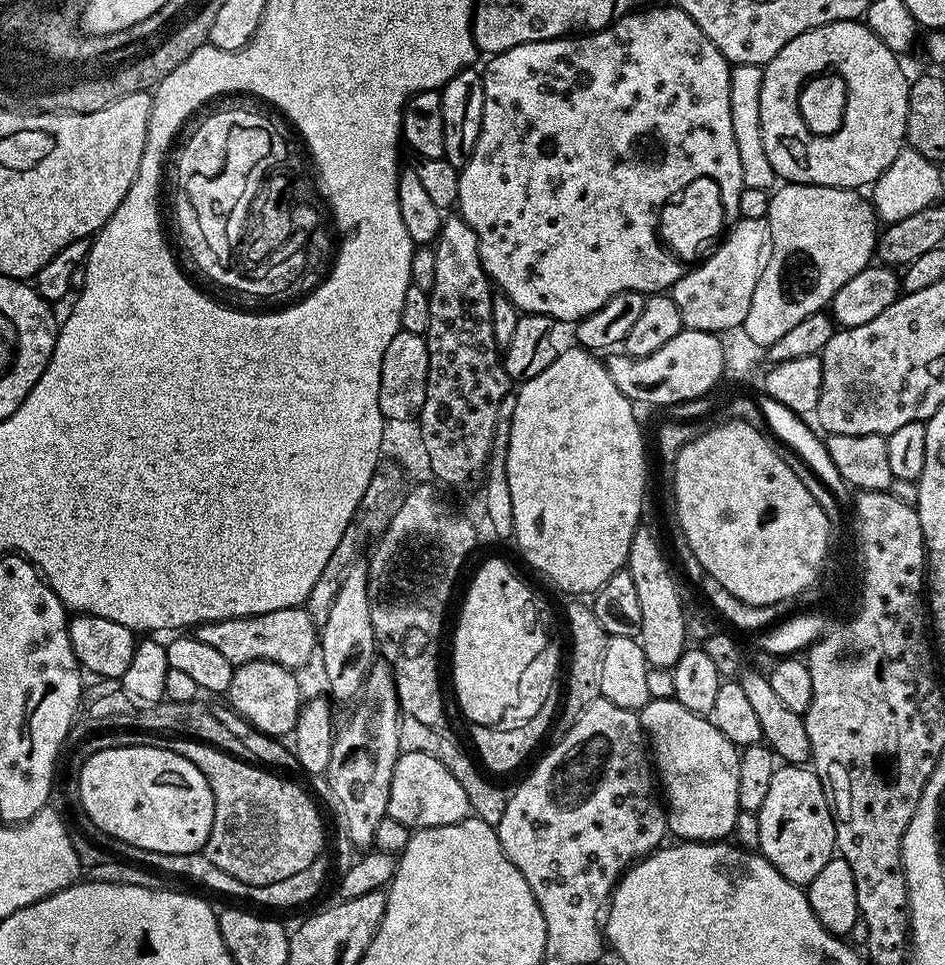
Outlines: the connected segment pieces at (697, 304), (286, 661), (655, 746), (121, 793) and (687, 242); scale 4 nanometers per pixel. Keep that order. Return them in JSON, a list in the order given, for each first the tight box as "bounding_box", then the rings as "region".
[{"bounding_box":[670,218,772,334],"region":[[[741,218],[712,249],[712,256],[680,275],[670,295],[678,306],[678,314],[682,314],[685,328],[725,334],[743,325],[750,310],[750,298],[754,298],[754,286],[758,286],[764,262],[770,258],[772,239],[767,219]]]},{"bounding_box":[194,606,318,670],"region":[[[304,606],[270,610],[257,616],[235,616],[197,624],[194,635],[198,642],[206,642],[206,646],[218,650],[218,654],[222,654],[226,662],[233,666],[255,660],[269,660],[278,662],[278,666],[300,670],[300,667],[311,656],[313,659],[318,652],[318,624]]]},{"bounding_box":[638,698,742,842],"region":[[[675,698],[667,699],[649,699],[648,704],[639,709],[638,715],[650,745],[651,755],[654,757],[658,784],[666,801],[669,833],[680,842],[727,841],[737,831],[736,819],[741,819],[742,816],[738,802],[740,752],[736,745],[730,742],[730,738],[722,734],[722,730],[714,727],[708,716],[699,716],[694,714],[694,710],[686,710],[686,706],[679,704]]]},{"bounding_box":[80,742,214,852],"region":[[[124,742],[121,748],[104,748],[94,753],[80,768],[80,804],[93,826],[101,828],[112,840],[121,840],[147,852],[200,852],[214,822],[213,791],[194,762],[154,746],[130,746]]]},{"bounding_box":[652,172,725,262],"region":[[[701,172],[665,196],[654,209],[652,227],[659,234],[664,246],[677,259],[687,262],[706,242],[713,243],[721,235],[725,223],[720,183],[720,176]]]}]

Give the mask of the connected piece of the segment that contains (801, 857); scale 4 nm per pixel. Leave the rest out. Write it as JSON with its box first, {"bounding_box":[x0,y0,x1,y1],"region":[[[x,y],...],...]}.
{"bounding_box":[758,764,836,886],"region":[[[788,764],[777,767],[774,778],[770,778],[770,790],[766,793],[766,802],[762,802],[758,813],[760,819],[760,829],[758,835],[760,838],[760,855],[766,857],[790,882],[806,886],[826,866],[826,862],[834,859],[836,852],[836,822],[834,813],[830,807],[830,796],[826,791],[826,785],[820,781],[811,767],[799,768],[796,764]]]}

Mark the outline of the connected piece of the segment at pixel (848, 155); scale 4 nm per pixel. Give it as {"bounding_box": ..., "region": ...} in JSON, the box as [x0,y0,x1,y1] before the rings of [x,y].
{"bounding_box":[760,20,909,189],"region":[[[843,20],[830,22],[826,26],[818,26],[814,30],[806,30],[806,34],[798,34],[769,64],[763,65],[762,94],[760,95],[760,121],[762,122],[762,147],[766,149],[766,158],[770,158],[770,166],[776,171],[781,181],[793,184],[817,184],[818,186],[834,186],[835,188],[863,189],[876,183],[890,162],[898,158],[898,154],[906,144],[906,118],[908,117],[908,85],[909,77],[904,77],[904,68],[900,65],[901,57],[891,52],[888,47],[860,20]]]}

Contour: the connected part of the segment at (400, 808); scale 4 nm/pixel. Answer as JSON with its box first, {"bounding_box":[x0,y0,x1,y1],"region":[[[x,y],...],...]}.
{"bounding_box":[388,752,470,830],"region":[[[401,752],[396,759],[394,774],[390,778],[390,802],[388,814],[394,822],[402,822],[409,830],[450,826],[460,820],[469,819],[470,809],[466,790],[458,783],[458,778],[425,752]]]}

